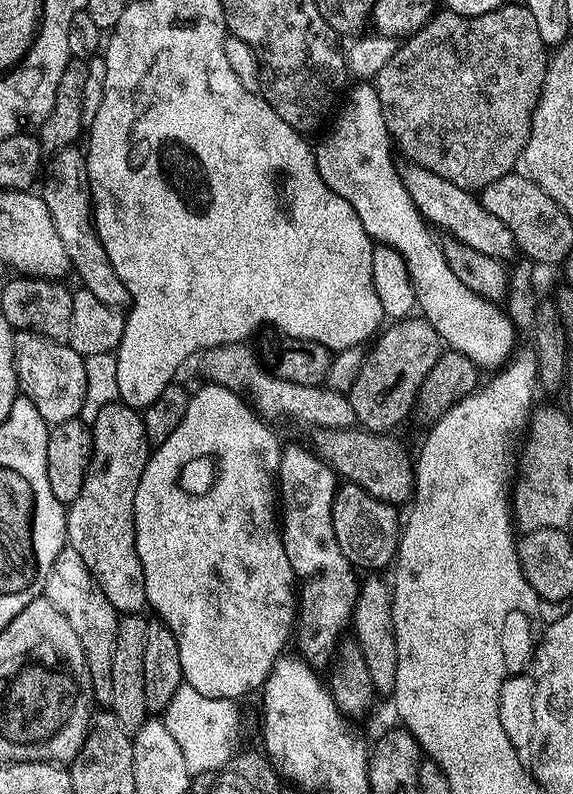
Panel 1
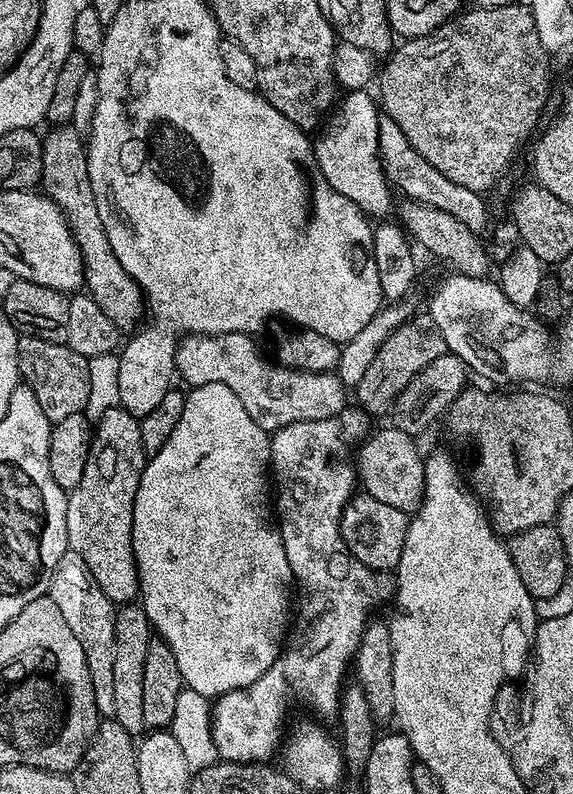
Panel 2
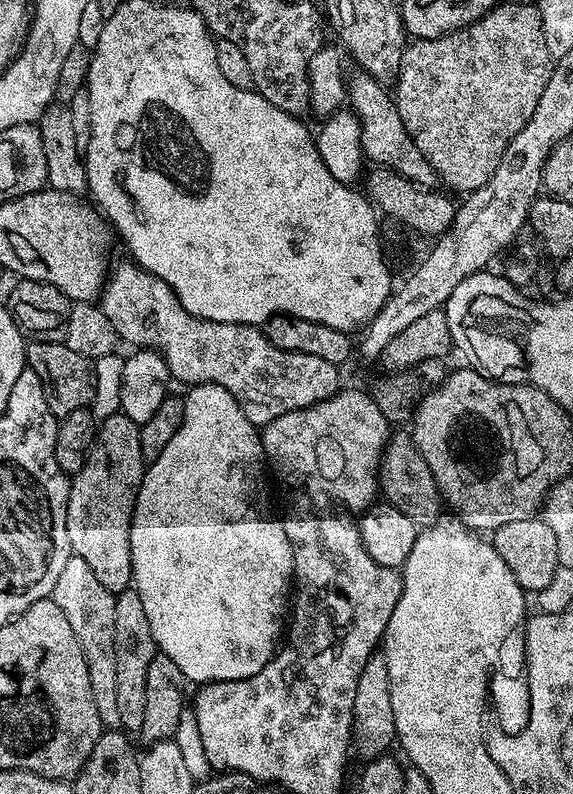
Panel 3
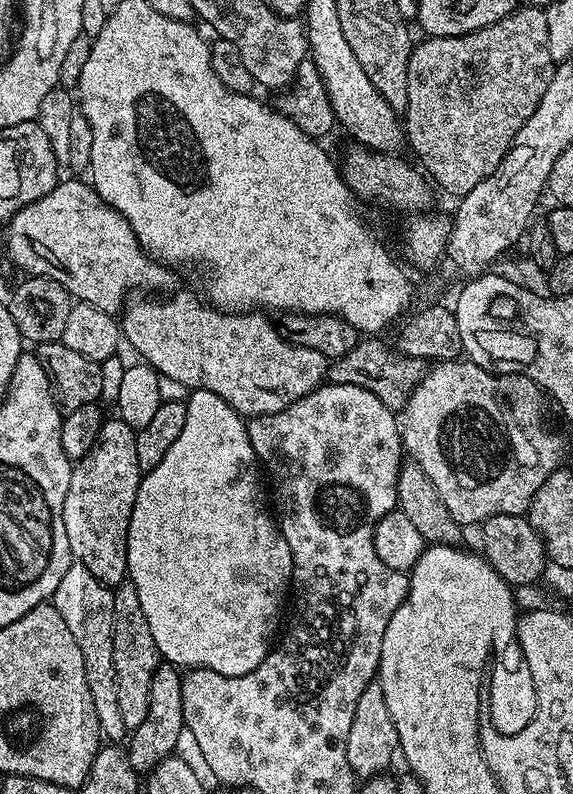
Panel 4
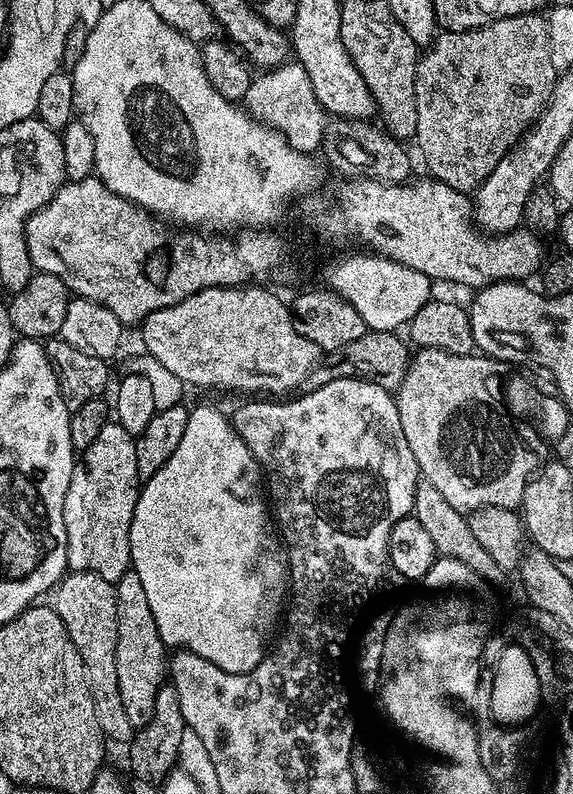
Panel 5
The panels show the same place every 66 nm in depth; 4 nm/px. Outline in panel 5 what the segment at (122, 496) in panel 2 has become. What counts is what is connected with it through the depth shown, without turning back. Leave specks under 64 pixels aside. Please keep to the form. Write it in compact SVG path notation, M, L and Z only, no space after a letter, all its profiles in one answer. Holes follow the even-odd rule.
M115 422L102 426L98 438L79 453L70 478L70 490L66 490L64 521L71 571L96 572L113 582L129 571L132 563L130 522L134 518L141 485L133 433Z

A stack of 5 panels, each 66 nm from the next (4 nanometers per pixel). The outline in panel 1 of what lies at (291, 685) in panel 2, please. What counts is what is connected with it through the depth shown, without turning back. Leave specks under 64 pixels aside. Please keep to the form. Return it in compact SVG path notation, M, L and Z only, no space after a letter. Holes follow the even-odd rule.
M285 447L281 451L278 500L282 505L282 539L286 558L290 558L292 573L295 574L298 585L298 627L294 632L294 644L296 640L297 646L300 647L299 655L303 659L320 666L324 659L325 661L329 659L330 653L337 646L338 638L343 637L346 629L351 625L352 608L356 605L360 584L358 579L356 580L357 569L348 561L346 554L342 554L334 538L332 507L336 497L338 477L328 463L307 447L304 448Z

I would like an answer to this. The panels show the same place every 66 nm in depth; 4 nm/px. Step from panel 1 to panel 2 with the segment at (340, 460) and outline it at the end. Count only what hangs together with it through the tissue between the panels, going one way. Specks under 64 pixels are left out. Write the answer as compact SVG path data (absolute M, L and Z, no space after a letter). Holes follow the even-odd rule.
M397 428L378 429L354 456L359 487L367 495L378 498L378 502L394 506L394 510L415 514L424 500L424 456L416 444L414 437Z

